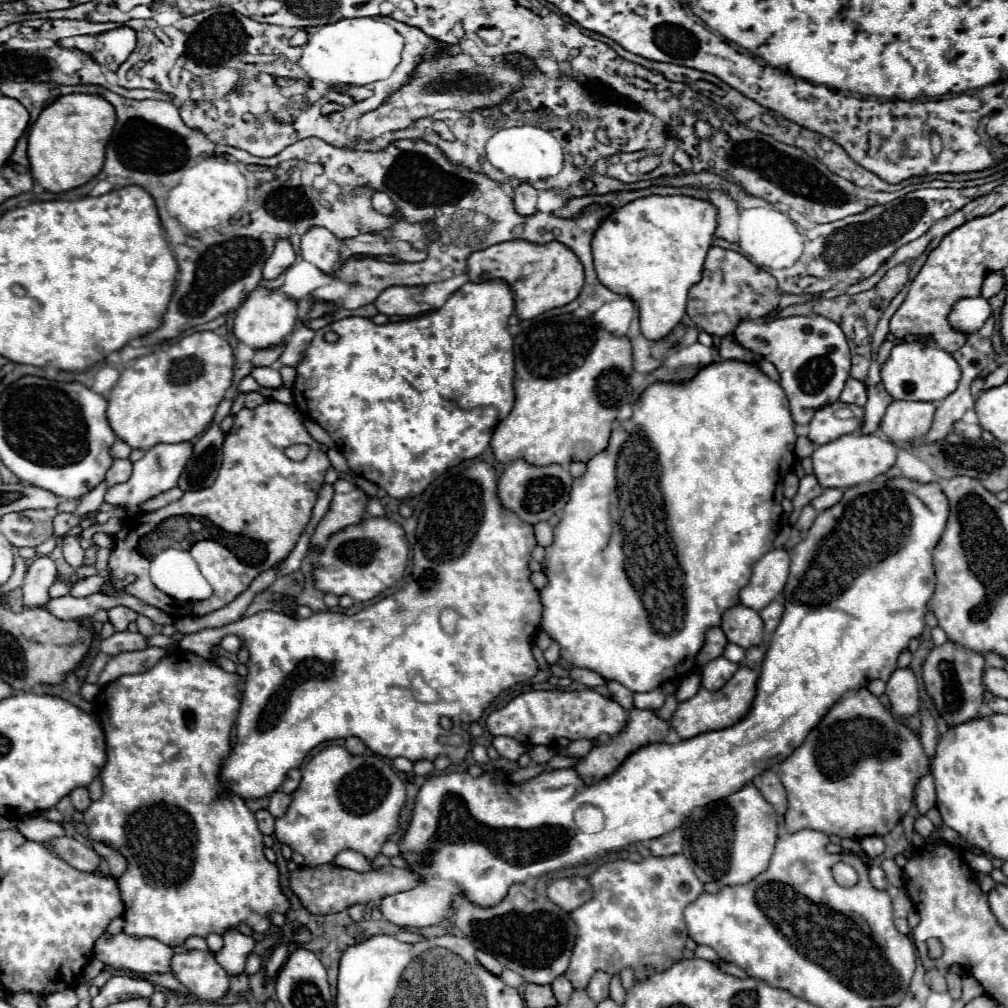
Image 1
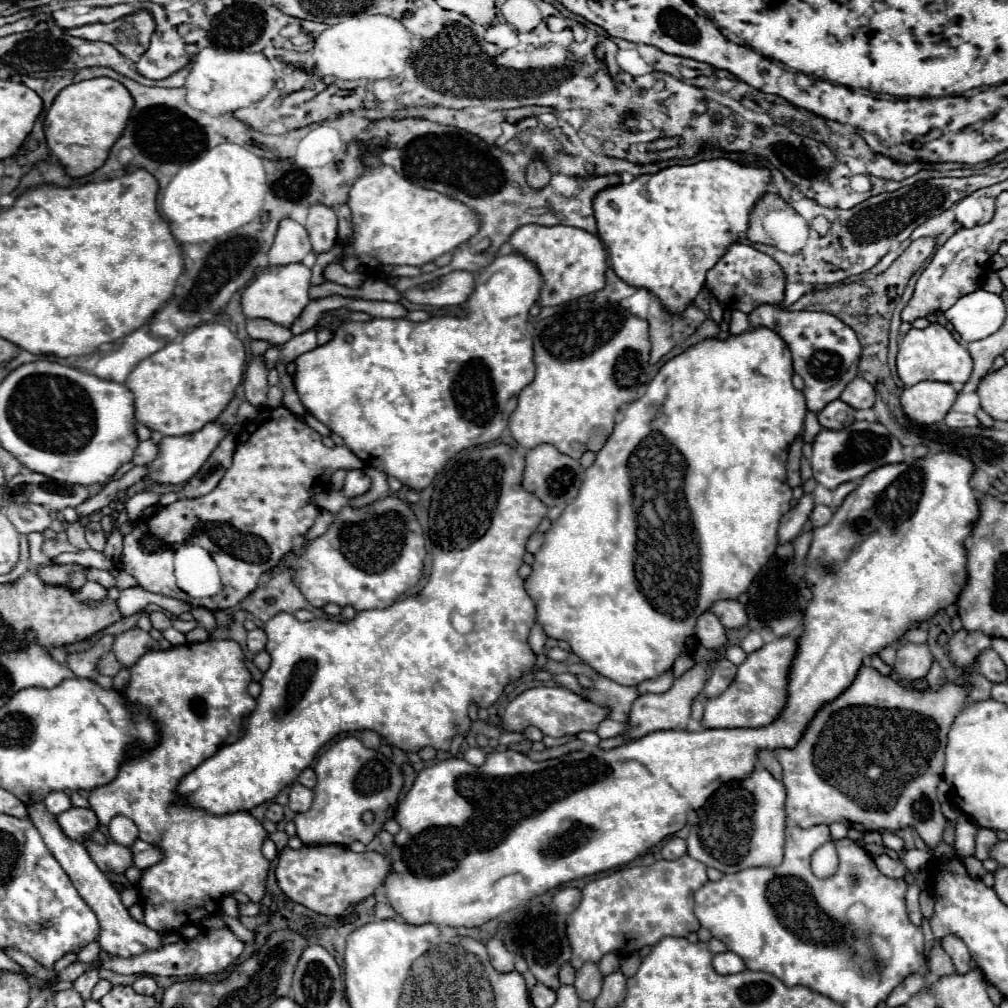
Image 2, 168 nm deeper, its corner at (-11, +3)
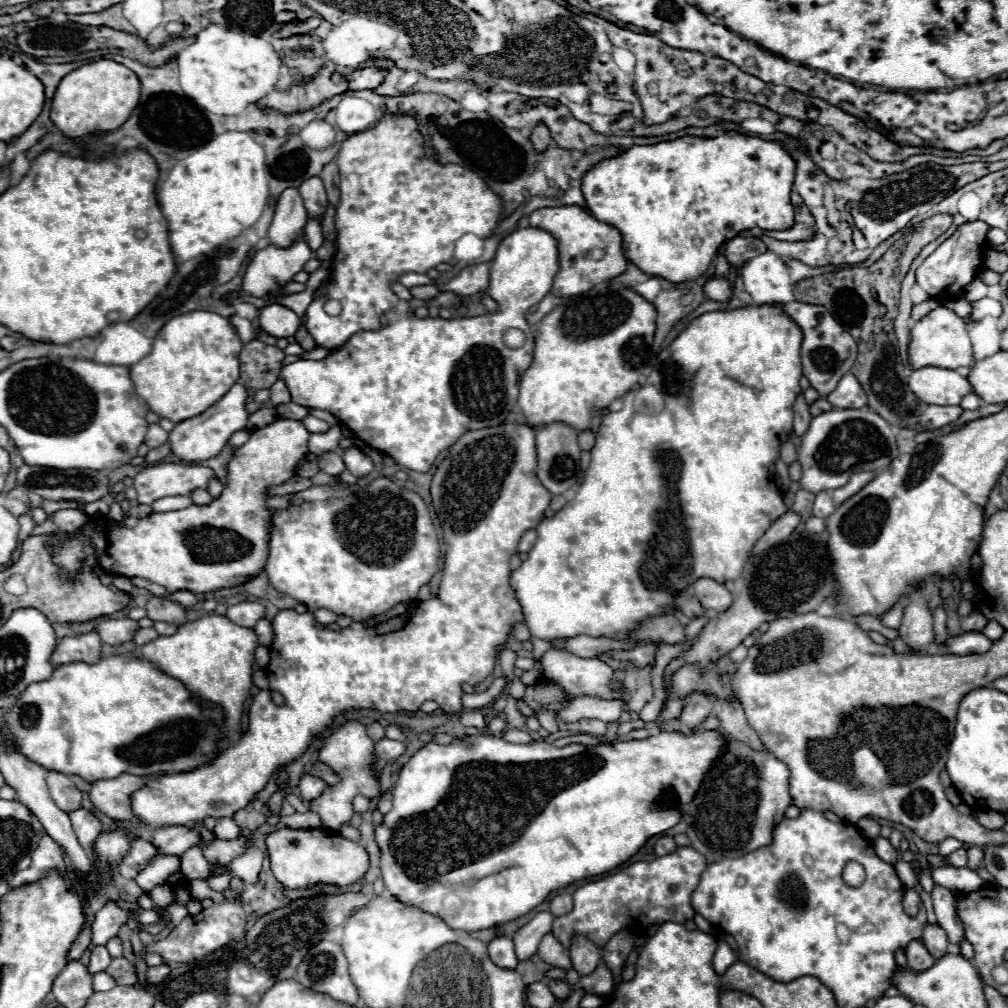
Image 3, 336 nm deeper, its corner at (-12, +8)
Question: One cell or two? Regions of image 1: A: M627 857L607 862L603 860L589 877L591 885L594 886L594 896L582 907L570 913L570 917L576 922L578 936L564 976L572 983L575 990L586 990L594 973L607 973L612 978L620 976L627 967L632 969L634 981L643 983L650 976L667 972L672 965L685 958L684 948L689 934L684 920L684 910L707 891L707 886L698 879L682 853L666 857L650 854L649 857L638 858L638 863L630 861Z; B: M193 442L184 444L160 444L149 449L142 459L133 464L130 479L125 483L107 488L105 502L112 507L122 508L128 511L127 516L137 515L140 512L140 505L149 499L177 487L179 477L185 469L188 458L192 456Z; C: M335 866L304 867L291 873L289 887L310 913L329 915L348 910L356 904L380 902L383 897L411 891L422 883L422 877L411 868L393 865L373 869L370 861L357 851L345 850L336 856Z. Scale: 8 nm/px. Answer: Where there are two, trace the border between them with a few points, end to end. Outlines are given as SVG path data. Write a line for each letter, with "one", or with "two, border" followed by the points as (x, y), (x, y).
A: one
B: one
C: two, border (336, 865), (359, 872), (372, 869)

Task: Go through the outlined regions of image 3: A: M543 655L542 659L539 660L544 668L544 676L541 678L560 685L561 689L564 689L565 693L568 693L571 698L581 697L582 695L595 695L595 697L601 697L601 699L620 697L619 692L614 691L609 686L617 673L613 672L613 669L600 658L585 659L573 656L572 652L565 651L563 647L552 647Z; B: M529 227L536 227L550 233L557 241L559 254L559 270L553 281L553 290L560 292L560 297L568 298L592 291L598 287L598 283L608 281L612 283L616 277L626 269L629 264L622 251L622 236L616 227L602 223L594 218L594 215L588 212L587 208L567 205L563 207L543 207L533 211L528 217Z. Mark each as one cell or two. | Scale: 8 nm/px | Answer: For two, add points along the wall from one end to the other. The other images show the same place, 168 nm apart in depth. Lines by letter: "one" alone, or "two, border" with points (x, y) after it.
A: one
B: one

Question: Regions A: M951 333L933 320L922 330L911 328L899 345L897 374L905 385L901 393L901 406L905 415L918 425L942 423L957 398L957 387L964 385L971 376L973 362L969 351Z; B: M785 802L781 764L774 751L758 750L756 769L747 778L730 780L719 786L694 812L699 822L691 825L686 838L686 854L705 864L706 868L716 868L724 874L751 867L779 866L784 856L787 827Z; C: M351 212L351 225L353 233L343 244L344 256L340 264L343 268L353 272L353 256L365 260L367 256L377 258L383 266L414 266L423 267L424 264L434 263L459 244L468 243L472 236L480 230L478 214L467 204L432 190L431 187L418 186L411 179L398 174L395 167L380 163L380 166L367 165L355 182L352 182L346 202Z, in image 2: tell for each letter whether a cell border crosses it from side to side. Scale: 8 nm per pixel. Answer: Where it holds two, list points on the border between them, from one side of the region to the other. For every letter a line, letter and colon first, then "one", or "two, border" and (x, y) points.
A: two, border (957, 386), (947, 381), (923, 379), (905, 387)
B: two, border (756, 767), (766, 769), (781, 780)
C: one

